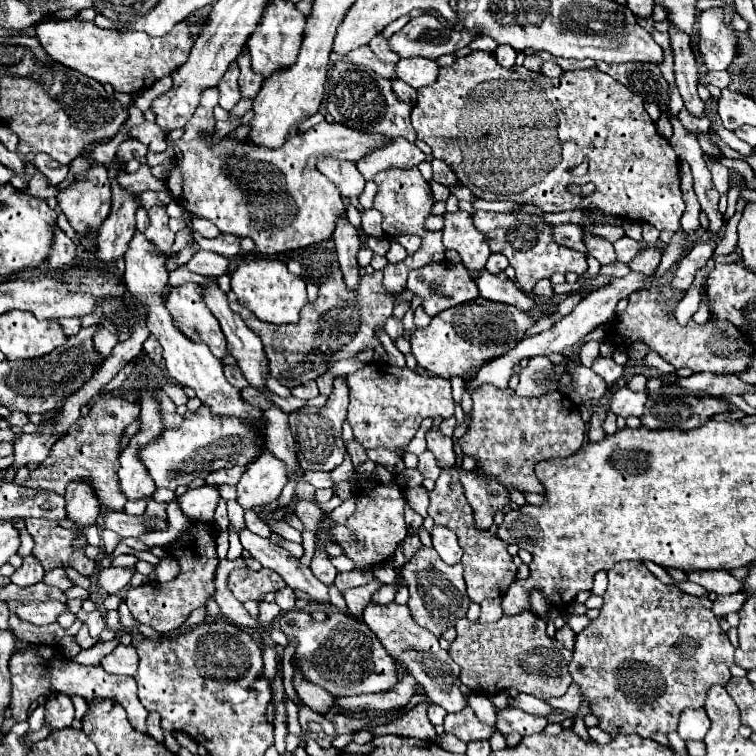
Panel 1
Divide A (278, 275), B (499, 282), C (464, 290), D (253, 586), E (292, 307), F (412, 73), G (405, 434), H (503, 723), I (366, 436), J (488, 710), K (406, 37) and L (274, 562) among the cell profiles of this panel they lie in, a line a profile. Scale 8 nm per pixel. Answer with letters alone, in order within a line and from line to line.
A E
B
C
D
F
G I
H
J
K
L

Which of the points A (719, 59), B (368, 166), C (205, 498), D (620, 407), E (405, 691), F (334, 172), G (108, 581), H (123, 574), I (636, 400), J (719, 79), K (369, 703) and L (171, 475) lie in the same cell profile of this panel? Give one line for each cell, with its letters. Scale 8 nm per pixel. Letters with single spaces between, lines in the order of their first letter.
A
B
C
D I
E K
F
G H
J
L

